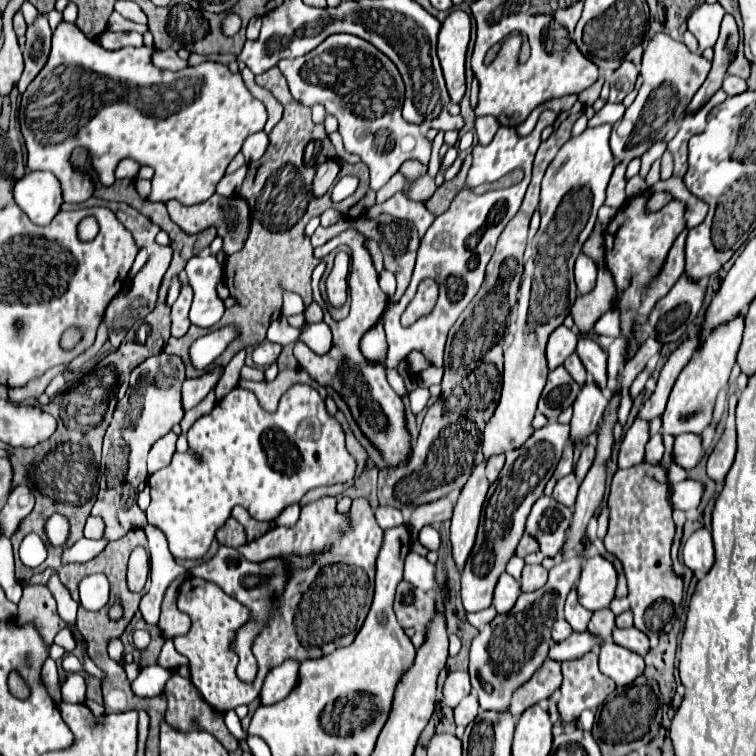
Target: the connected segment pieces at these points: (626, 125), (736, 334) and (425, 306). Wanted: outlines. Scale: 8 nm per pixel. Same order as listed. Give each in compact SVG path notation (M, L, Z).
M663 32L647 42L641 62L643 86L639 88L635 102L627 108L623 120L617 122L611 132L611 152L615 156L615 162L627 164L633 158L643 156L653 142L663 140L663 136L673 126L677 126L679 118L683 118L687 104L705 82L709 68L709 60L705 60L701 54L691 52L683 42L677 42Z
M737 314L733 320L723 322L717 328L713 328L709 336L705 338L705 342L701 344L701 348L697 348L697 352L693 354L689 364L683 368L683 372L679 374L671 390L667 408L663 412L665 434L673 434L673 436L679 436L683 432L701 434L711 424L715 400L717 400L717 394L727 388L737 350L741 346L743 328L745 328L745 314Z
M423 280L423 282L419 284L419 290L417 290L413 302L411 302L411 304L407 306L407 310L403 312L401 322L403 322L405 326L409 326L409 324L413 324L419 316L424 316L431 312L437 302L438 294L438 284L435 284L433 280Z

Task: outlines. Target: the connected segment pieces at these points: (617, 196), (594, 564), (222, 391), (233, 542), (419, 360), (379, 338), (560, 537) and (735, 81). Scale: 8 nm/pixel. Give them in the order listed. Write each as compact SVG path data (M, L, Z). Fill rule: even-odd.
M619 163L615 166L611 182L607 186L605 205L613 206L615 210L619 210L621 204L627 199L625 192L627 182L625 179L626 168L627 166L624 163Z
M591 556L581 570L581 578L577 584L579 604L587 610L595 612L607 608L613 600L617 586L617 572L609 560L603 556Z
M241 350L227 366L225 366L225 372L221 376L221 380L217 382L215 386L215 392L217 392L217 400L223 400L237 384L239 384L239 378L241 378L241 368L245 366L245 350Z
M229 518L227 524L223 524L223 526L219 528L217 540L219 540L223 546L231 546L231 548L239 548L239 546L243 546L243 544L247 542L247 540L245 540L245 530L243 530L243 526L241 526L237 520L233 520L233 518Z
M411 352L407 358L409 358L409 362L411 362L411 374L413 374L413 376L419 374L423 368L429 366L429 362L421 356L421 352Z
M375 324L361 338L361 352L369 362L387 362L387 336L381 324Z
M541 496L537 504L533 504L525 532L537 536L543 556L553 558L561 550L571 526L571 514L571 508L555 502L551 496Z
M727 76L725 84L723 84L723 90L729 96L737 96L737 94L743 94L747 90L747 82L743 78L737 78L737 76Z

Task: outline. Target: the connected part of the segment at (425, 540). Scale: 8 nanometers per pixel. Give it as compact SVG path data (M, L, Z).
M423 526L419 532L419 542L429 550L437 550L439 548L439 532L433 526Z

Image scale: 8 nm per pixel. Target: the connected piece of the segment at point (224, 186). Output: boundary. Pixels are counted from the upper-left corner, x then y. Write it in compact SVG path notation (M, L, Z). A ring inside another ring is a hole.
M241 166L239 170L235 170L233 174L227 174L221 178L221 182L217 184L216 193L219 196L237 196L241 192L241 184L245 180L245 174L247 174L247 166Z

